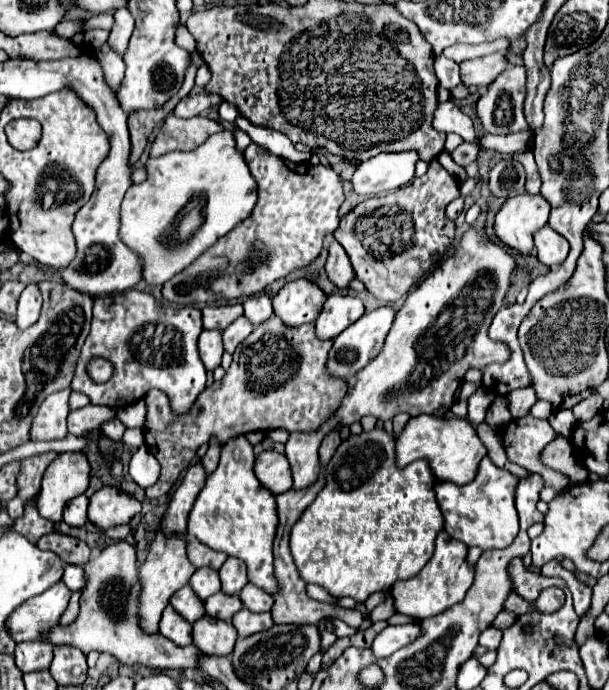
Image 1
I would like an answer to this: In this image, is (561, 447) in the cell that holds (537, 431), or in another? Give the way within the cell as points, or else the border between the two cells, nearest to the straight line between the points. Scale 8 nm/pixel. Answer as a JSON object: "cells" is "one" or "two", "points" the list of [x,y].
{"cells":"two","points":[[558,435],[553,439],[553,442],[550,442],[541,451],[540,460],[549,469],[557,470],[561,475],[568,478],[568,484]]}

